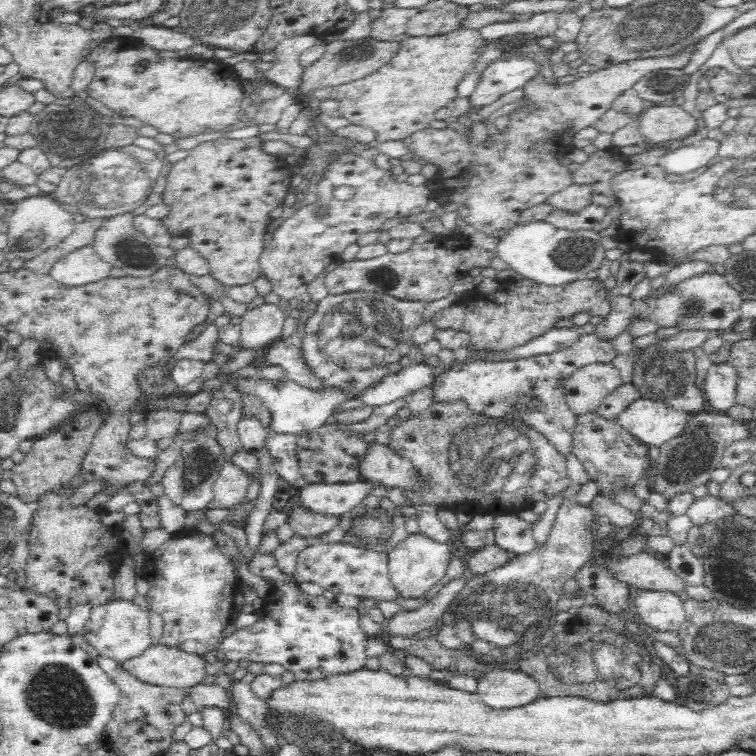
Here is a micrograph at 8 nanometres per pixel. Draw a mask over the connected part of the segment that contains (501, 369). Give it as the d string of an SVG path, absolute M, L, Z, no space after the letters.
M592 333L580 336L570 348L550 354L505 361L454 363L433 382L434 402L464 401L474 414L488 418L504 418L504 414L512 414L514 420L520 420L542 433L566 458L571 453L577 421L577 415L569 409L565 399L566 381L575 370L594 363L611 363L616 355L610 341L599 339Z

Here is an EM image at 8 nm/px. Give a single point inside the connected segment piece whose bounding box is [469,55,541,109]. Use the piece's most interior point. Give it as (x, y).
(503, 76)

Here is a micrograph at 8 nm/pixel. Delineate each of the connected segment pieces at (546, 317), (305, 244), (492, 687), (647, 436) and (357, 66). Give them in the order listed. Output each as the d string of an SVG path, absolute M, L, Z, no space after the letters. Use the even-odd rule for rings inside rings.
M532 279L504 280L500 288L484 296L475 289L464 297L460 304L452 304L440 310L431 324L437 329L454 329L468 333L471 350L509 351L525 345L533 338L541 337L559 320L569 319L579 313L589 313L590 317L600 314L603 318L610 313L609 298L604 283L598 279L578 279L573 283L553 287L535 283Z
M342 154L326 170L318 184L318 200L302 210L296 210L292 218L286 218L282 224L272 227L272 240L265 244L259 256L259 265L272 285L272 290L286 300L291 308L304 310L311 302L308 286L323 273L324 268L334 260L340 260L334 254L342 254L344 249L355 243L358 236L378 231L388 218L402 218L424 211L432 192L423 183L398 181L392 172L384 172L354 154ZM340 186L354 188L355 194L347 200L339 201L332 192Z
M493 669L478 680L480 700L493 709L516 708L539 696L539 684L522 670Z
M640 397L617 416L617 423L639 441L659 447L684 430L690 414L676 410L662 401Z
M367 37L363 41L340 41L336 40L327 43L325 54L314 62L311 66L304 67L303 80L300 82L298 90L294 95L308 95L312 90L324 88L324 86L340 86L340 84L348 84L354 80L361 80L373 74L376 70L382 68L397 56L400 51L401 44L394 41L376 41L371 37Z

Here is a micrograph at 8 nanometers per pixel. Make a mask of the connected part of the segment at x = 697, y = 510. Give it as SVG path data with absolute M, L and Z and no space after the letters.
M710 494L694 500L687 511L691 525L696 527L709 523L724 522L730 520L735 514L730 504L718 497L712 497Z

